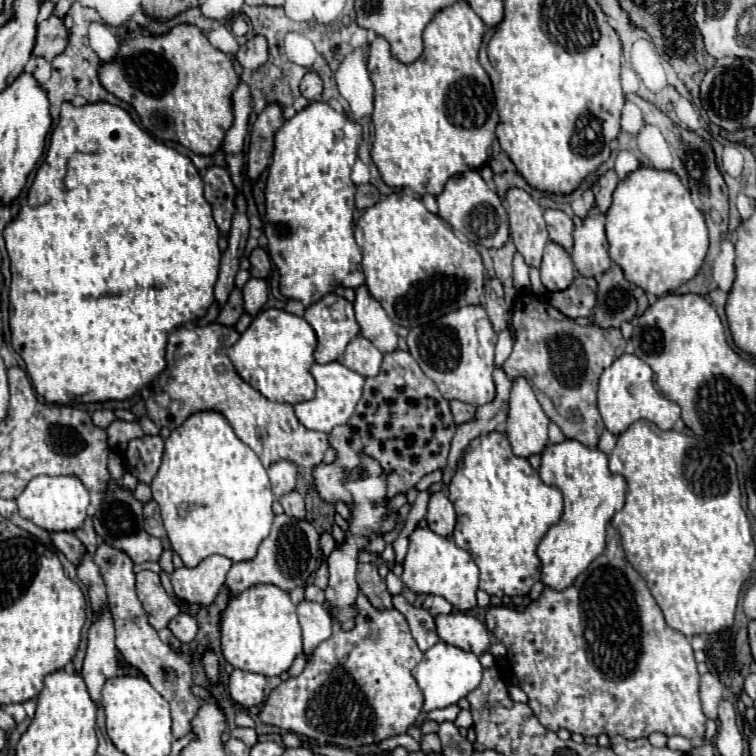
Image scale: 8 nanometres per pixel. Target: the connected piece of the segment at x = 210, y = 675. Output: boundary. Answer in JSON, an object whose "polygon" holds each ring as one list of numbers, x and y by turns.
{"polygon":[[205,648,203,654,201,654,201,666,207,674,207,680,211,686,217,686,219,684,219,656,215,654,215,650,211,648]]}

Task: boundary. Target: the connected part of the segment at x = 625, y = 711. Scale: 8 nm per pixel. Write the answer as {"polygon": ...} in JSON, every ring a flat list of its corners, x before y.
{"polygon":[[609,524,607,526,607,548,605,552,591,562,591,566,575,580,573,586,569,586,567,590,551,590,545,588,541,592,541,596,531,602,523,612,517,612,515,608,507,608,507,606,491,606,487,610,487,628,491,630,491,634,507,648,507,660,511,664,513,674,519,680,519,688,529,696,529,708,535,712,535,716,539,718,539,722,547,728,557,732,559,728,567,728,569,732,577,732,583,736,599,736,599,734,607,734,609,738,615,734,621,734,627,740,635,740,635,738,649,738,649,734,653,732,663,732,665,736,671,734,681,734,685,738,691,740,701,740,705,736,705,714,701,710,701,702,699,702,699,672,697,672,697,662,693,658,693,650,689,640,669,628,663,620,663,612,657,606,657,602,653,600,645,580,639,576,639,572,635,572,635,568,629,568,629,560,625,558,625,550,621,544,621,534]]}

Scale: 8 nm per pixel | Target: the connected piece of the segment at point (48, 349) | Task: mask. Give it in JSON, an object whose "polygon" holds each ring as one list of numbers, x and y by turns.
{"polygon":[[65,102,61,106,59,124,51,134,47,156,29,188,27,204,19,210,19,216,5,228,5,244,11,260,11,344,23,358,35,392,51,404,91,404,131,398,167,368,165,348,169,332,181,326,185,320,203,316,215,302,213,286,217,282,221,252,217,246,217,226,211,216,211,206,203,196,203,180,195,164,175,148,151,138,131,120,131,116,123,108,107,102,85,104,79,108]]}

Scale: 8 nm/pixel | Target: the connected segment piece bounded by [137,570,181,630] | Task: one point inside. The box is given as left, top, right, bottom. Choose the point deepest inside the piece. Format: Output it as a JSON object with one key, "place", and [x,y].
{"place":[159,608]}

